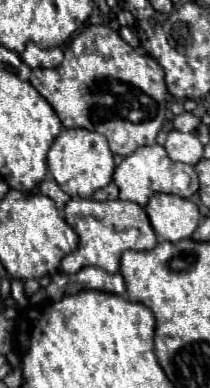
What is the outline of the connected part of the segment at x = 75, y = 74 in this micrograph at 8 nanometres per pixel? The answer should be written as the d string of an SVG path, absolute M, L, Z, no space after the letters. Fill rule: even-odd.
M87 26L67 46L65 60L59 68L51 68L51 70L35 68L31 72L29 82L55 108L65 128L85 128L91 132L105 134L113 154L129 156L141 146L155 144L157 132L165 122L167 88L163 82L163 68L153 58L133 50L125 40L121 40L119 32L111 30L109 26Z

